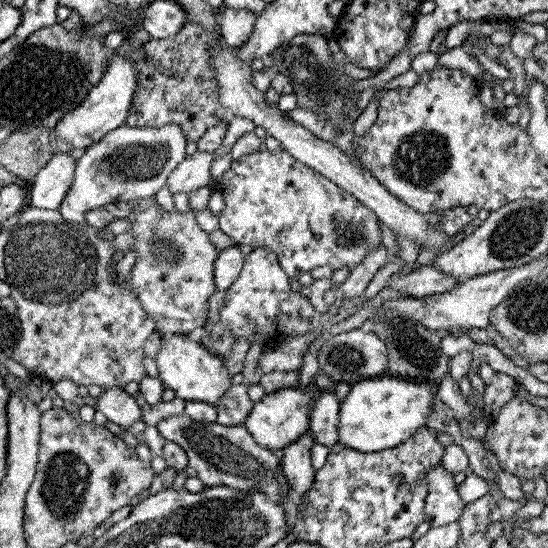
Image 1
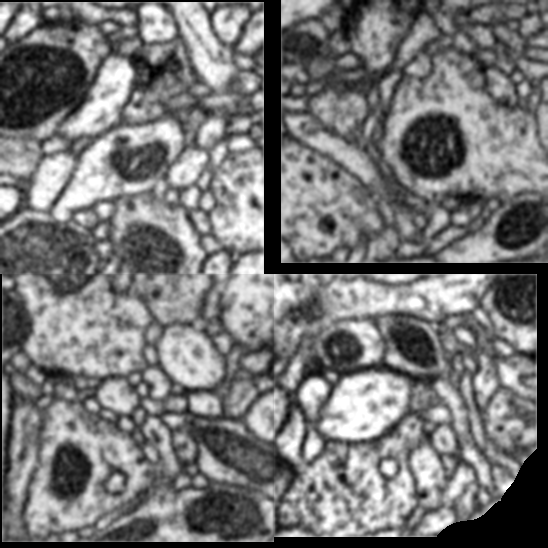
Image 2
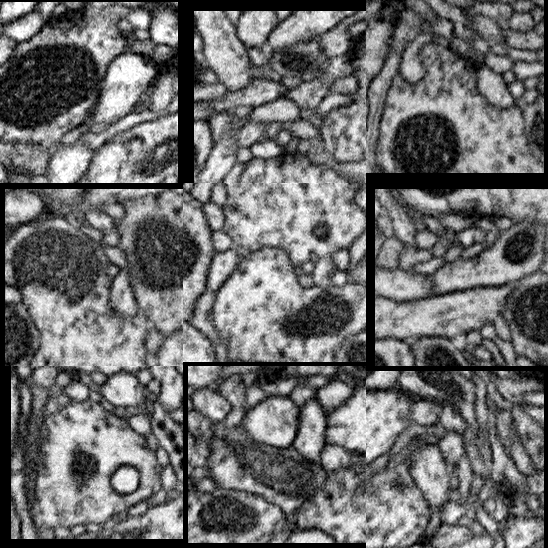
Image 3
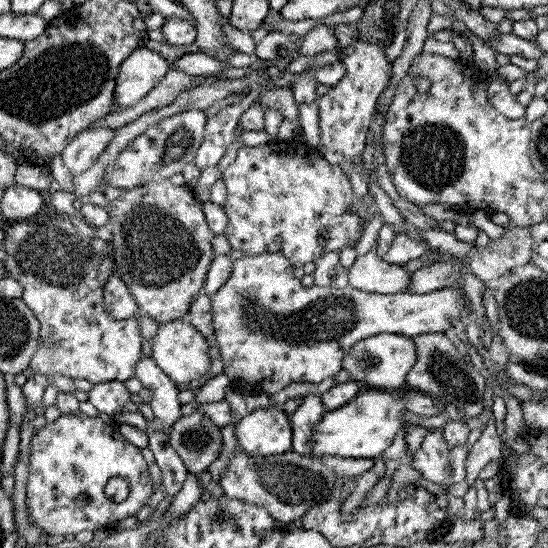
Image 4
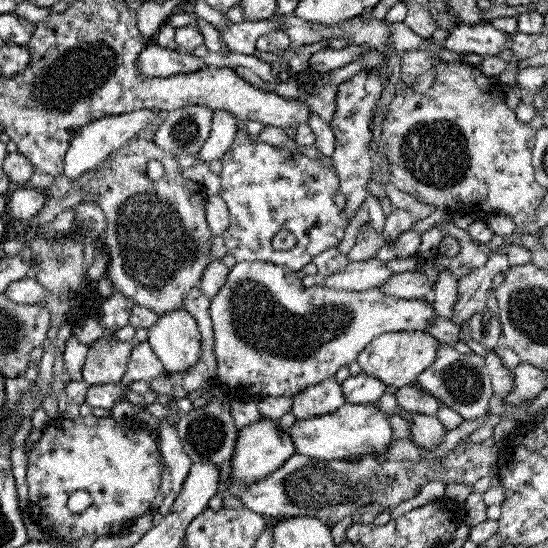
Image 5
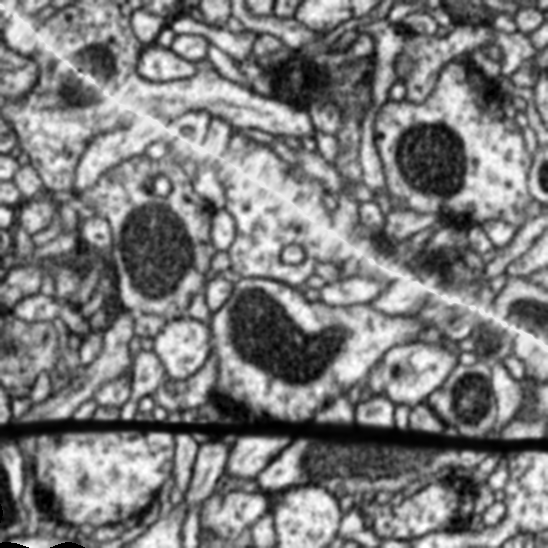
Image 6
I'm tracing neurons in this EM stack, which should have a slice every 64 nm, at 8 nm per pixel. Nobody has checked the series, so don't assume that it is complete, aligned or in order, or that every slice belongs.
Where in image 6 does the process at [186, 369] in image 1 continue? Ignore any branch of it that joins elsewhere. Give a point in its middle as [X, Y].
[184, 345]

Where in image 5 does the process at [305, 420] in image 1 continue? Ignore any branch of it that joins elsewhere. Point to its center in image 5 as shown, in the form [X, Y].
[262, 448]

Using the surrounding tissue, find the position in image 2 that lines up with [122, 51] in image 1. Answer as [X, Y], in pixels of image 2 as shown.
[111, 53]

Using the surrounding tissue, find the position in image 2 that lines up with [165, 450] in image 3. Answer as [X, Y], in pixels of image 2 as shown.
[156, 452]

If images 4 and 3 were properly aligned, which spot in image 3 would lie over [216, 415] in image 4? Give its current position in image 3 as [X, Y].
[221, 410]

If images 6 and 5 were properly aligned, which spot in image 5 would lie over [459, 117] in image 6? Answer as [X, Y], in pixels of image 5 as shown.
[464, 113]

